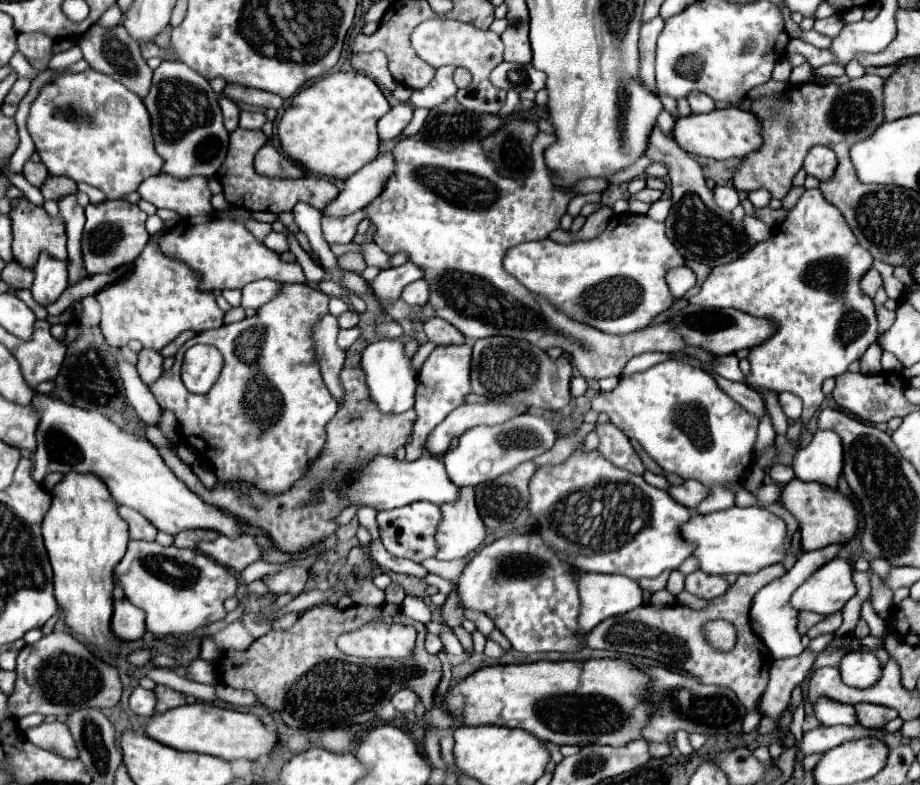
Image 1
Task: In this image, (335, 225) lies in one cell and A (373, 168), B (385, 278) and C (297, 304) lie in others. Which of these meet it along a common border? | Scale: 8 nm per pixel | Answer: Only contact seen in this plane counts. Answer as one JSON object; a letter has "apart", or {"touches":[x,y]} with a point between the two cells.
{"A":{"touches":[344,216]},"B":"apart","C":"apart"}

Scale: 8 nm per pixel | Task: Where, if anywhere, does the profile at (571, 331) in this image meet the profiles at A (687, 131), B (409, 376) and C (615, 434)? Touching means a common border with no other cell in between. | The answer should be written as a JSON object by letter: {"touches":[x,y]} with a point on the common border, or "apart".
{"A":"apart","B":"apart","C":"apart"}

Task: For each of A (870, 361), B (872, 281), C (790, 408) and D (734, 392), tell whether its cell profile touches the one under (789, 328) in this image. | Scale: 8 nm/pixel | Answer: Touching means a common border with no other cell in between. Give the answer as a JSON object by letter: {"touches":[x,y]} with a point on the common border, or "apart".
{"A":{"touches":[866,349]},"B":{"touches":[859,284]},"C":{"touches":[796,396]},"D":{"touches":[751,386]}}

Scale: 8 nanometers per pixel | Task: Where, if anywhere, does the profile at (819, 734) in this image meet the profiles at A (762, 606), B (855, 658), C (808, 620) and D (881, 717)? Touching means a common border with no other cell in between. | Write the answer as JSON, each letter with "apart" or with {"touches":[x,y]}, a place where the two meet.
{"A":"apart","B":"apart","C":"apart","D":{"touches":[868,727]}}

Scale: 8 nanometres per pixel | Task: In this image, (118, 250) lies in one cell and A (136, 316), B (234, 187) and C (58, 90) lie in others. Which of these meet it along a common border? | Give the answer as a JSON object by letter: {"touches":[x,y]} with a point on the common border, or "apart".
{"A":{"touches":[140,251]},"B":"apart","C":{"touches":[114,199]}}

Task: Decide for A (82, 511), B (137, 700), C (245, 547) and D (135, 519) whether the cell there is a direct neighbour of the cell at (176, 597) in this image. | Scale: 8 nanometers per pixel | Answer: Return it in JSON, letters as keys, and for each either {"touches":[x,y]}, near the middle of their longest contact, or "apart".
{"A":{"touches":[119,562]},"B":"apart","C":{"touches":[215,560]},"D":{"touches":[142,539]}}

